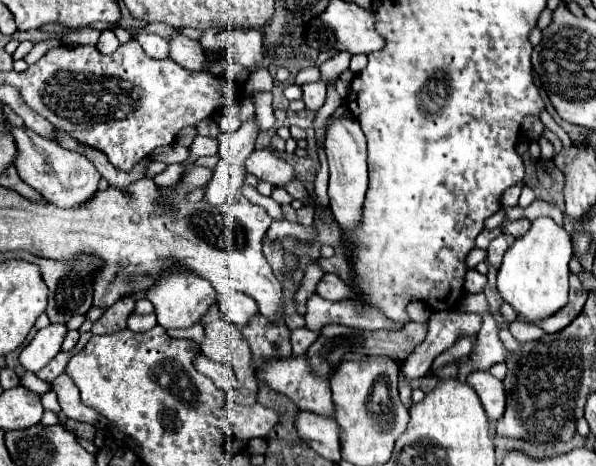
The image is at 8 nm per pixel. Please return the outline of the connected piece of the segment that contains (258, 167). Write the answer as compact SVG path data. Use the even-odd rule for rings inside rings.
M256 149L246 159L246 171L256 175L262 181L268 181L272 185L282 185L294 179L294 171L288 163L280 161L270 153L270 149Z

